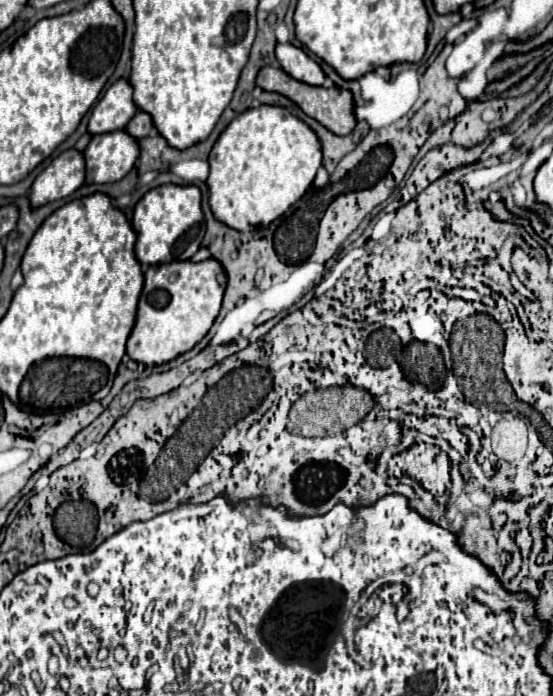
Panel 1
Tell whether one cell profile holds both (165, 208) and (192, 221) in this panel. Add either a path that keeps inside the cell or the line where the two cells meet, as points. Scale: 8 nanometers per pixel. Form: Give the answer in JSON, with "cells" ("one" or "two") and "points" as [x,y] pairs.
{"cells":"one","points":[[178,214]]}

